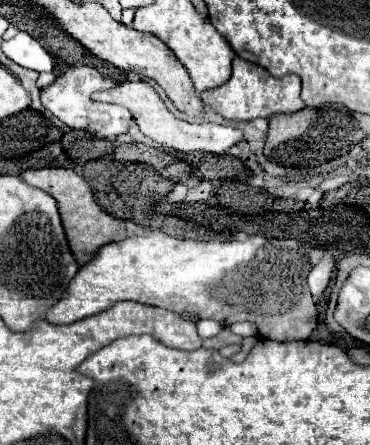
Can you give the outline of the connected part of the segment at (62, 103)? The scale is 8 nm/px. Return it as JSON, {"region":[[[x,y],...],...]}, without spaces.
{"region":[[[76,66],[76,68],[68,68],[64,72],[64,76],[58,76],[52,86],[40,90],[40,98],[42,98],[42,104],[58,120],[62,120],[66,126],[70,126],[74,130],[86,130],[86,132],[90,132],[90,134],[94,134],[98,138],[104,138],[104,140],[114,140],[116,136],[128,132],[128,126],[132,124],[132,114],[126,108],[122,108],[122,106],[102,104],[102,102],[94,102],[90,98],[92,92],[108,90],[114,84],[116,82],[112,82],[110,78],[104,78],[92,66]]]}

